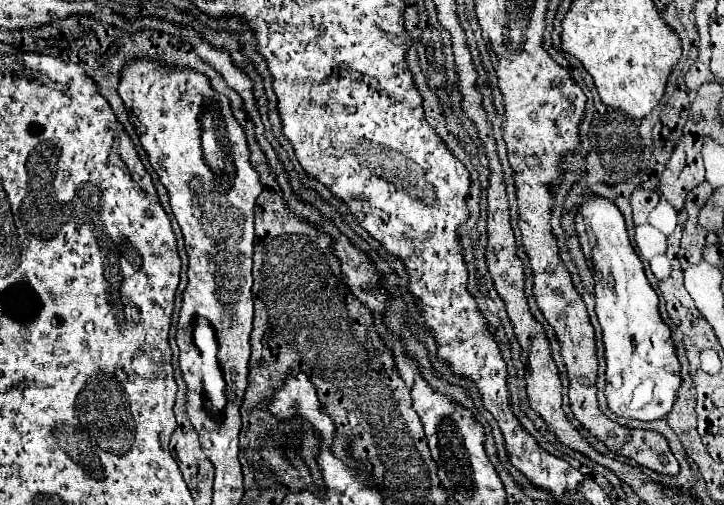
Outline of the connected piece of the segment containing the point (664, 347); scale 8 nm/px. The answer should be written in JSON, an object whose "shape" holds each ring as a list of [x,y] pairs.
{"shape":[[[585,195],[575,217],[575,231],[587,267],[595,277],[595,311],[603,329],[605,347],[605,399],[607,407],[627,419],[663,419],[679,389],[679,361],[669,327],[659,317],[659,299],[649,285],[643,263],[629,243],[623,213],[601,195]]]}

